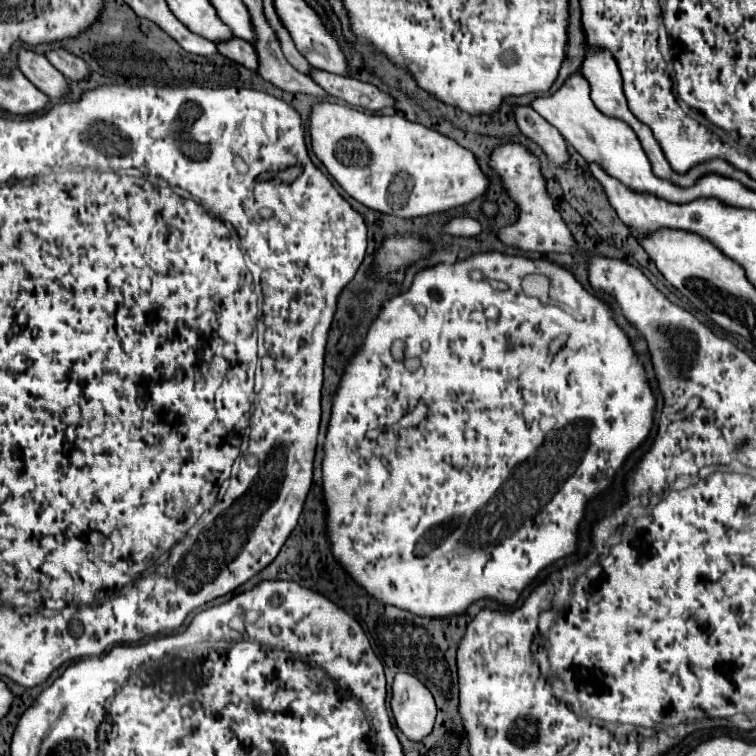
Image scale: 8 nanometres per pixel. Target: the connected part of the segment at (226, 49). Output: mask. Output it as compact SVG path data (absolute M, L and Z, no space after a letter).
M232 36L228 42L218 42L216 46L218 46L218 52L224 54L226 58L230 58L230 60L234 60L234 62L240 62L242 66L246 66L246 68L250 68L250 70L256 70L256 68L258 68L256 50L252 48L250 42Z

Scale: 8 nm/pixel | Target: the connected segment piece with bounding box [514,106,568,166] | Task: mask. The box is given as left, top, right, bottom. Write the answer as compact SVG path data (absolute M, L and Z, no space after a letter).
M518 106L514 110L514 116L520 132L534 140L552 158L556 166L564 166L568 162L566 140L538 112L534 112L530 106Z

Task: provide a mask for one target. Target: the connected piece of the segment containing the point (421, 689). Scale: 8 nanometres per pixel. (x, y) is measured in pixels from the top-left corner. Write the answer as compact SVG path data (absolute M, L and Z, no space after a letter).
M396 674L392 682L392 712L398 728L414 742L432 732L436 704L428 688L410 674Z

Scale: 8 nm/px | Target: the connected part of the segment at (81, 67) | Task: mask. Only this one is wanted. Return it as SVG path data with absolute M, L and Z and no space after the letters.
M52 50L52 52L46 54L46 58L48 58L50 64L52 64L54 68L58 68L68 80L80 82L80 80L88 80L88 78L90 78L90 68L88 68L88 64L86 64L82 58L70 54L70 52L66 52L66 50Z

